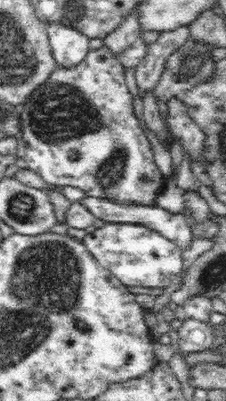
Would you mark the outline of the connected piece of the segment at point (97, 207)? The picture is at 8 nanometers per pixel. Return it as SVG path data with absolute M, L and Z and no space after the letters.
M87 196L75 201L105 223L141 224L157 231L175 243L182 252L189 250L193 242L198 242L195 240L193 223L184 213L173 214L157 205L122 205Z

